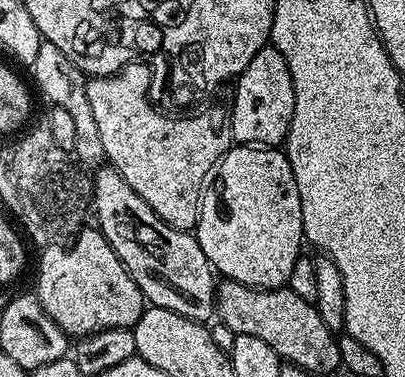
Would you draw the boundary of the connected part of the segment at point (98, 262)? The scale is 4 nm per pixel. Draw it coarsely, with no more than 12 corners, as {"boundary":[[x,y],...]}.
{"boundary":[[97,227],[41,252],[67,336],[133,329],[142,291]]}

